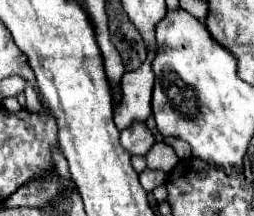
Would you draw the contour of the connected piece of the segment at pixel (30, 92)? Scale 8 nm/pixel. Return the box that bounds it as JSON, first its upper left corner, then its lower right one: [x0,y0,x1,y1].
[24,83,44,113]

